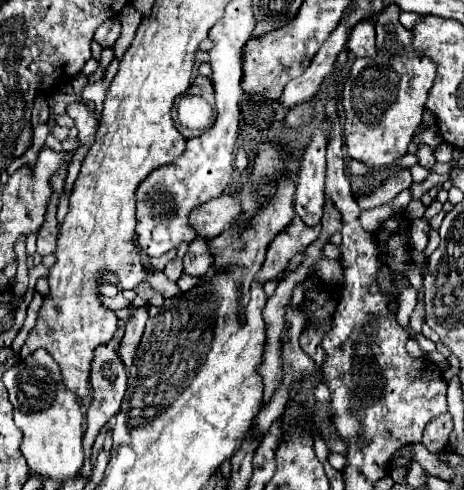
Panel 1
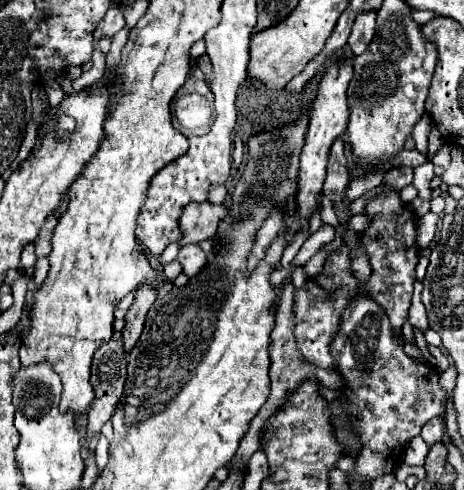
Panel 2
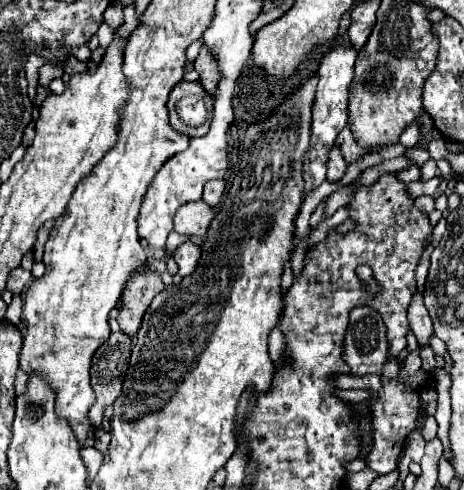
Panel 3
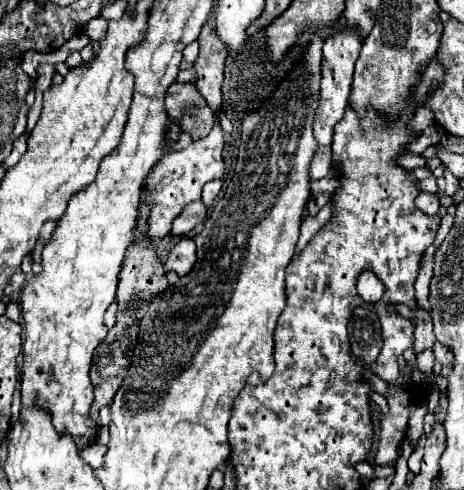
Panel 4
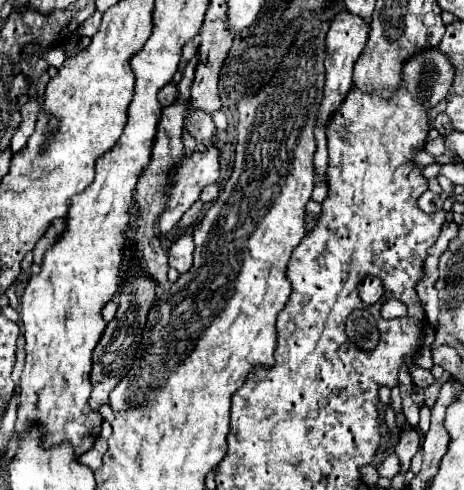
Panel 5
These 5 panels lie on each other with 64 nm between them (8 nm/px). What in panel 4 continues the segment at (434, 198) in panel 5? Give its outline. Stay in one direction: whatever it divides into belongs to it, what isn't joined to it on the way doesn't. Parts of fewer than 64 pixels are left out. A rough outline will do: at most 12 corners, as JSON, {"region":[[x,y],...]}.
{"region":[[420,192],[416,206],[426,214],[436,214],[440,208],[438,196]]}

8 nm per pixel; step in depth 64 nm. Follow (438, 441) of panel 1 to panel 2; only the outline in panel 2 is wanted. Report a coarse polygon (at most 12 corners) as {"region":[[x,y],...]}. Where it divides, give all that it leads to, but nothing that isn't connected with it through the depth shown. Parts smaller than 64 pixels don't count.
{"region":[[440,418],[428,420],[420,436],[426,444],[442,438],[444,432]]}

